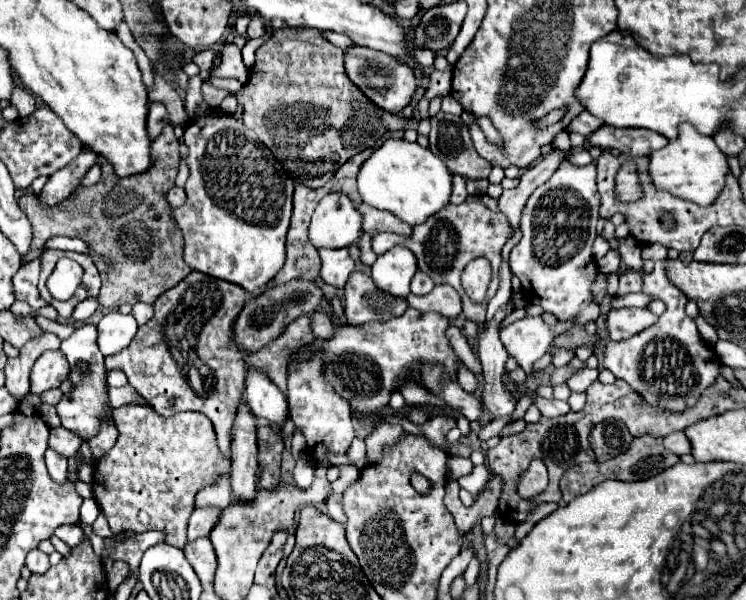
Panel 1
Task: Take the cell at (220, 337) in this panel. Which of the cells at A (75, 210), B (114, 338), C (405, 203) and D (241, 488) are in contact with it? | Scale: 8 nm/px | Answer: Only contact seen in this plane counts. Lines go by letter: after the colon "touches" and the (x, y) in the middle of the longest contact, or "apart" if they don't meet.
A: touches (171, 287)
B: touches (126, 346)
C: apart
D: touches (231, 427)

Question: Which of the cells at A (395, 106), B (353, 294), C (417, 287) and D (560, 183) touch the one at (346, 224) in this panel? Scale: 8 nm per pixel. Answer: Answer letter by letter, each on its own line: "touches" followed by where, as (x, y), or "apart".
A: apart
B: apart
C: apart
D: apart

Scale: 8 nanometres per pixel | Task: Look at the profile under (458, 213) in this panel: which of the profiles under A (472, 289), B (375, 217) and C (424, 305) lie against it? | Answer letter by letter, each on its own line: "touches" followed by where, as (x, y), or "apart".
A: touches (488, 282)
B: touches (395, 233)
C: touches (456, 291)

